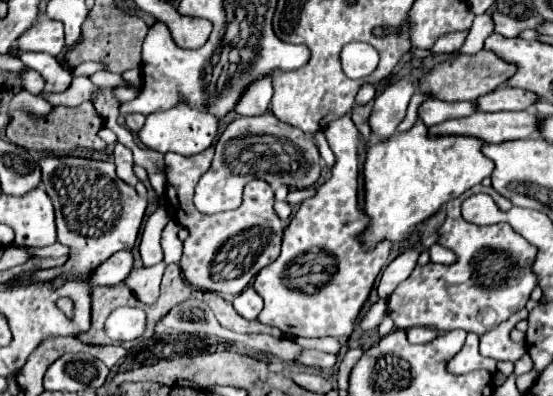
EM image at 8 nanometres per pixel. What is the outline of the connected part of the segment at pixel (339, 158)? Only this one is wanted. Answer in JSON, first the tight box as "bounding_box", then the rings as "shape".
{"bounding_box":[254,114,390,338],"shape":[[[350,114],[344,118],[334,120],[326,130],[326,140],[336,156],[336,164],[332,168],[332,178],[324,182],[312,198],[306,198],[294,218],[290,220],[288,228],[284,230],[282,252],[280,256],[266,268],[262,268],[254,280],[254,290],[264,298],[264,310],[258,314],[258,320],[268,326],[276,326],[288,338],[308,336],[308,338],[322,338],[322,336],[348,336],[352,332],[354,320],[360,314],[362,304],[366,302],[372,284],[386,264],[390,242],[380,242],[376,250],[364,252],[356,234],[364,232],[368,226],[368,218],[362,210],[358,210],[358,130],[350,120]]]}

